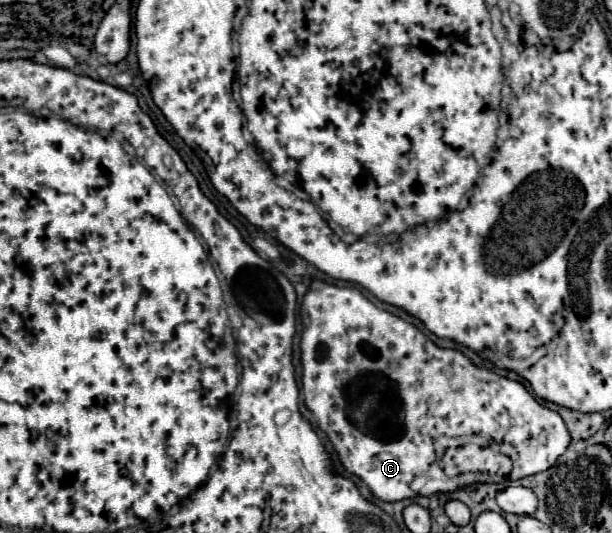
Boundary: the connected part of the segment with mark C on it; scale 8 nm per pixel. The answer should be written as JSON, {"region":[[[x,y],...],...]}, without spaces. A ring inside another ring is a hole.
{"region":[[[313,281],[311,287],[309,287],[309,291],[307,291],[305,297],[303,297],[301,309],[303,309],[303,311],[307,313],[307,317],[309,317],[309,321],[307,321],[305,329],[303,329],[303,335],[301,335],[301,343],[299,343],[299,347],[301,347],[301,365],[303,365],[303,377],[301,377],[301,381],[303,381],[305,405],[307,405],[307,409],[313,413],[313,417],[317,419],[319,429],[321,429],[321,431],[329,437],[329,441],[333,443],[333,449],[339,453],[341,465],[343,465],[349,473],[357,475],[357,477],[371,489],[371,493],[373,493],[377,499],[381,499],[381,501],[401,501],[401,499],[411,499],[411,497],[415,497],[415,495],[431,497],[431,495],[437,495],[437,493],[453,493],[453,491],[463,489],[463,487],[473,485],[473,483],[505,483],[505,481],[517,481],[517,479],[523,479],[523,477],[529,477],[529,475],[547,471],[547,469],[559,459],[559,455],[563,455],[563,451],[567,451],[567,447],[569,447],[569,443],[571,443],[571,435],[569,435],[569,431],[567,431],[567,425],[565,425],[563,417],[561,417],[557,411],[551,411],[549,407],[539,405],[539,403],[535,401],[535,397],[527,391],[527,387],[525,387],[523,383],[513,381],[513,379],[507,379],[507,377],[501,377],[501,375],[497,375],[497,373],[493,373],[493,371],[489,371],[489,369],[485,369],[485,367],[479,367],[479,365],[471,363],[471,359],[465,357],[465,355],[463,355],[461,351],[457,351],[457,349],[441,349],[441,347],[437,347],[437,345],[435,345],[431,339],[427,339],[415,325],[407,323],[405,319],[401,319],[401,317],[397,317],[397,315],[393,315],[393,313],[389,313],[389,311],[383,311],[383,309],[375,307],[359,289],[355,289],[355,287],[337,287],[337,285],[325,283],[325,281]],[[359,371],[383,373],[383,375],[387,375],[389,379],[395,379],[397,391],[401,393],[401,401],[403,401],[403,437],[401,437],[399,441],[389,441],[389,443],[379,441],[379,439],[375,439],[375,437],[371,437],[371,435],[361,433],[357,427],[353,427],[353,425],[349,423],[349,419],[347,419],[347,415],[345,415],[345,395],[343,395],[343,387],[349,385],[349,383],[353,381],[353,377],[357,377]],[[463,433],[469,433],[469,435],[471,435],[471,433],[487,433],[487,439],[483,439],[485,443],[481,443],[481,445],[479,445],[479,443],[469,443],[467,447],[451,447],[445,449],[441,462],[439,463],[439,467],[443,469],[443,473],[431,475],[431,471],[433,471],[431,467],[433,467],[435,461],[437,461],[437,455],[435,455],[435,449],[433,449],[433,439],[435,439],[437,435],[461,437]],[[427,473],[429,473],[429,479],[423,481],[423,485],[421,485],[421,477],[427,475]]]}

